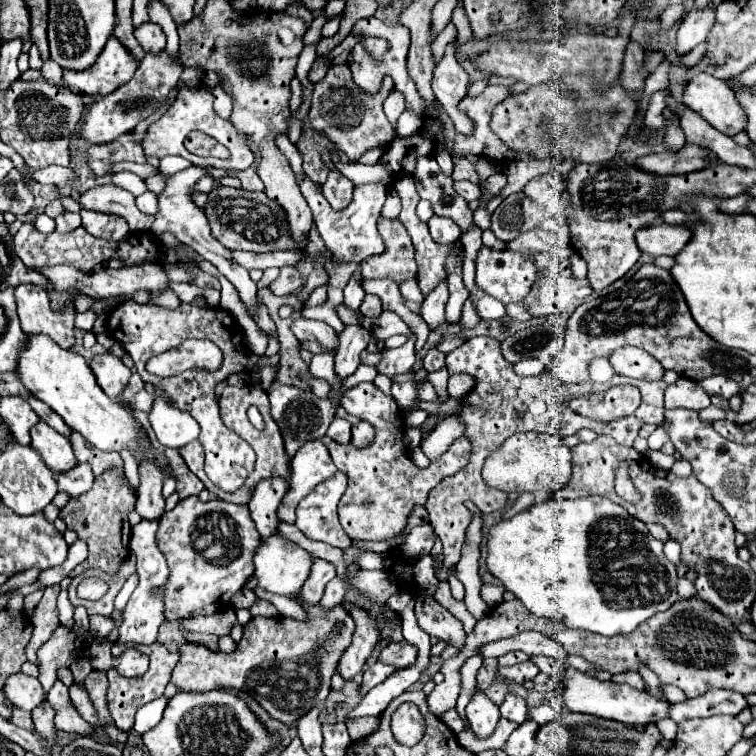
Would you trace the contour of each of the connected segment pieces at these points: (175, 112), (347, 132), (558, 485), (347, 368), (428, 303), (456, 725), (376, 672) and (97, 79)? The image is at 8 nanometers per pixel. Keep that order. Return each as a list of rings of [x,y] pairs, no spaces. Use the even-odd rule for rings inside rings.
[[[186,85],[180,87],[178,91],[178,99],[174,101],[174,105],[156,121],[148,127],[148,131],[144,133],[142,145],[144,145],[144,153],[146,155],[158,155],[158,157],[166,157],[166,155],[180,155],[184,159],[188,159],[192,165],[198,167],[220,167],[220,169],[228,169],[228,171],[244,171],[254,163],[254,155],[248,149],[248,145],[244,145],[244,137],[240,137],[240,133],[236,133],[236,129],[232,129],[232,125],[228,125],[226,119],[220,119],[214,109],[212,109],[214,97],[212,91],[206,85],[200,85],[198,89],[188,89]],[[190,131],[202,131],[210,137],[214,137],[218,143],[222,143],[224,147],[230,149],[232,157],[228,161],[222,159],[214,159],[214,157],[196,157],[192,153],[186,151],[184,147],[184,139]]]
[[[348,65],[330,67],[326,77],[320,83],[316,83],[316,87],[314,87],[312,107],[308,113],[310,125],[316,131],[326,133],[336,143],[336,147],[340,151],[344,151],[352,161],[358,161],[368,149],[386,145],[396,137],[394,127],[390,125],[390,121],[386,119],[386,115],[382,111],[382,103],[392,91],[394,91],[394,81],[390,75],[384,77],[384,85],[382,85],[380,93],[366,95],[352,81],[352,73],[350,73]]]
[[[516,433],[508,437],[500,449],[492,453],[492,457],[486,459],[482,477],[486,485],[500,489],[504,493],[534,493],[542,501],[556,497],[556,493],[568,483],[572,475],[572,461],[570,461],[570,449],[564,445],[564,441],[556,435],[546,433]]]
[[[346,325],[346,329],[340,333],[338,351],[334,355],[334,371],[340,381],[356,371],[356,367],[360,365],[360,353],[366,349],[370,339],[370,331],[360,325]]]
[[[440,283],[422,303],[422,317],[430,327],[436,327],[444,321],[444,307],[448,301],[448,283]]]
[[[456,709],[446,711],[446,713],[442,715],[442,721],[444,721],[454,733],[460,733],[460,731],[464,729],[464,721],[462,721],[462,717],[460,717],[460,713],[458,713]]]
[[[382,663],[372,665],[370,669],[366,669],[366,671],[364,671],[364,679],[362,679],[360,695],[364,697],[372,687],[380,685],[384,679],[388,679],[390,675],[394,675],[396,671],[398,671],[398,667],[392,667],[392,665],[382,665]]]
[[[110,37],[92,67],[84,71],[64,69],[64,81],[70,89],[96,99],[128,83],[136,71],[136,65],[138,61],[128,53],[128,49],[116,37]]]

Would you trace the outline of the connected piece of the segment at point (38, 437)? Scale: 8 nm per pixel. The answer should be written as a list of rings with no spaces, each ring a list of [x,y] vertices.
[[[42,421],[32,427],[32,447],[40,453],[44,465],[54,473],[62,475],[76,467],[76,457],[72,453],[70,441],[56,433],[52,427],[44,425]]]

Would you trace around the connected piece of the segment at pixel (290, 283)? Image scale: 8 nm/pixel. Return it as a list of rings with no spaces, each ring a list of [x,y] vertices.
[[[284,267],[284,269],[280,269],[280,277],[278,277],[274,283],[270,283],[268,289],[270,289],[274,295],[290,295],[290,293],[294,293],[300,285],[302,285],[302,275],[300,275],[300,271],[298,271],[298,269],[292,269],[292,267]]]

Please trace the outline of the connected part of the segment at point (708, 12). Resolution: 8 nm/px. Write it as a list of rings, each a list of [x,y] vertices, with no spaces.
[[[704,7],[704,11],[696,11],[692,9],[678,25],[678,35],[676,35],[676,45],[674,51],[676,55],[686,55],[690,53],[696,45],[700,45],[706,35],[708,29],[712,27],[712,17],[714,17],[714,9]]]

